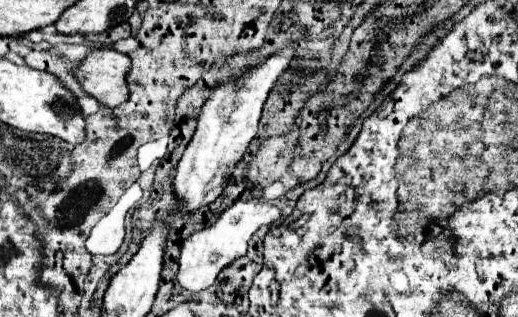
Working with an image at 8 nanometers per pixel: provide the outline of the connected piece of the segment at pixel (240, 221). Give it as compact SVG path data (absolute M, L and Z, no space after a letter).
M249 199L249 201L237 201L233 207L229 207L215 225L193 233L187 241L183 241L181 245L181 255L179 255L179 271L177 271L177 281L183 289L187 291L203 291L207 287L211 287L217 279L217 275L231 265L233 261L237 261L239 257L243 257L247 253L247 245L253 237L253 233L261 227L261 225L271 225L273 221L277 221L281 217L281 209L269 203L263 203L259 199Z

